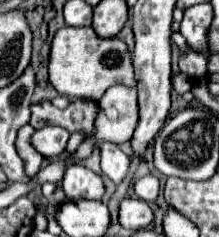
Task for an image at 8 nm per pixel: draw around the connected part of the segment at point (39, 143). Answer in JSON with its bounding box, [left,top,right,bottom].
[31,126,69,158]

